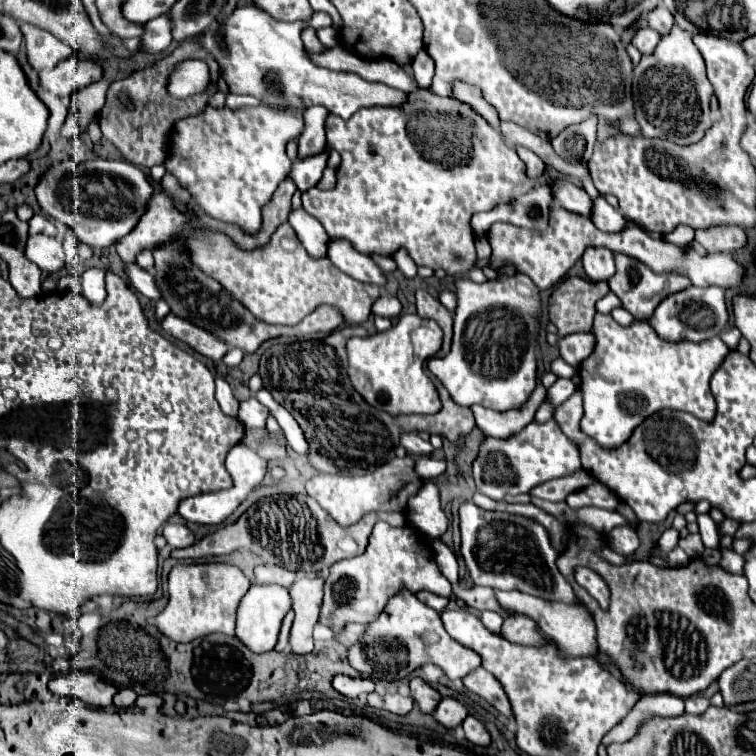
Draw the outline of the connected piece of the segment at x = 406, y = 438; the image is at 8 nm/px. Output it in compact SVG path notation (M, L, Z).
M402 434L400 436L400 444L408 450L408 454L412 456L430 456L434 452L432 444L422 440L418 434Z

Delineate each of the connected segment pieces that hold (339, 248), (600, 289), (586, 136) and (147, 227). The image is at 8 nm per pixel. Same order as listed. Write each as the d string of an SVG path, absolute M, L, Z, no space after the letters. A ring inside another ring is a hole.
M330 240L328 258L330 262L334 262L336 268L340 268L344 274L352 276L358 282L376 284L380 288L386 286L386 276L376 266L376 262L366 254L358 254L348 240Z
M578 276L562 280L548 298L548 318L556 324L558 336L588 332L596 314L596 302L608 292L608 282L588 282Z
M590 116L580 124L564 128L552 140L556 154L560 154L570 164L588 162L592 158L596 144L596 124L598 124L598 116Z
M162 192L150 198L150 206L146 206L146 212L134 226L126 238L120 238L116 242L116 252L122 258L122 262L134 262L136 254L142 248L154 248L156 244L170 238L170 234L176 234L184 228L186 216L180 214L172 200L166 198Z

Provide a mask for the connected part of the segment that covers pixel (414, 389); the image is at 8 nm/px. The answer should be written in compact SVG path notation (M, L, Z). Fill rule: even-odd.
M402 314L398 324L386 332L348 340L346 352L350 384L366 404L384 410L390 416L436 414L442 404L434 384L430 382L426 360L432 358L440 346L442 328L434 320L424 320L416 314Z

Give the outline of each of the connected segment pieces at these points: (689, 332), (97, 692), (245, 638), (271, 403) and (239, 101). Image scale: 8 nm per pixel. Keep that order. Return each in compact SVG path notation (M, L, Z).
M690 286L682 292L676 292L668 296L656 310L654 316L650 318L650 326L658 332L660 338L668 342L678 342L678 340L692 340L692 342L702 342L712 336L720 336L722 332L728 330L728 306L724 302L724 290L710 286L710 288L696 288Z
M68 674L48 682L48 688L54 696L78 698L94 708L108 708L112 704L112 696L116 688L112 684L104 684L94 674Z
M252 584L238 606L236 638L240 638L240 642L244 642L256 654L264 654L264 652L274 650L282 618L286 616L288 610L290 610L290 594L286 588L276 586L276 584L268 584L268 586Z
M260 390L260 392L256 394L256 398L258 398L258 402L262 402L262 404L270 410L270 414L278 420L278 424L280 424L280 428L282 428L282 434L284 434L286 440L288 440L288 446L290 446L294 452L298 452L298 454L306 454L308 444L306 444L306 440L304 440L304 434L302 434L300 426L298 426L296 420L292 418L292 414L290 414L284 406L280 406L280 404L270 396L268 390Z
M228 94L226 96L226 106L230 110L238 110L238 108L246 108L246 106L258 106L260 100L252 98L252 96L236 96L236 94Z

